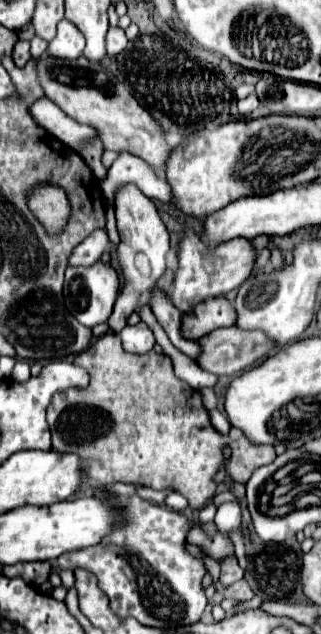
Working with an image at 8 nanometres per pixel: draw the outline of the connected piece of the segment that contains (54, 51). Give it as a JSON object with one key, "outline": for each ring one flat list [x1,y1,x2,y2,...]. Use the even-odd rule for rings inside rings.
{"outline":[[63,20,57,26,57,36,47,46,47,56,51,58,79,58,85,48,83,34,69,22]]}

